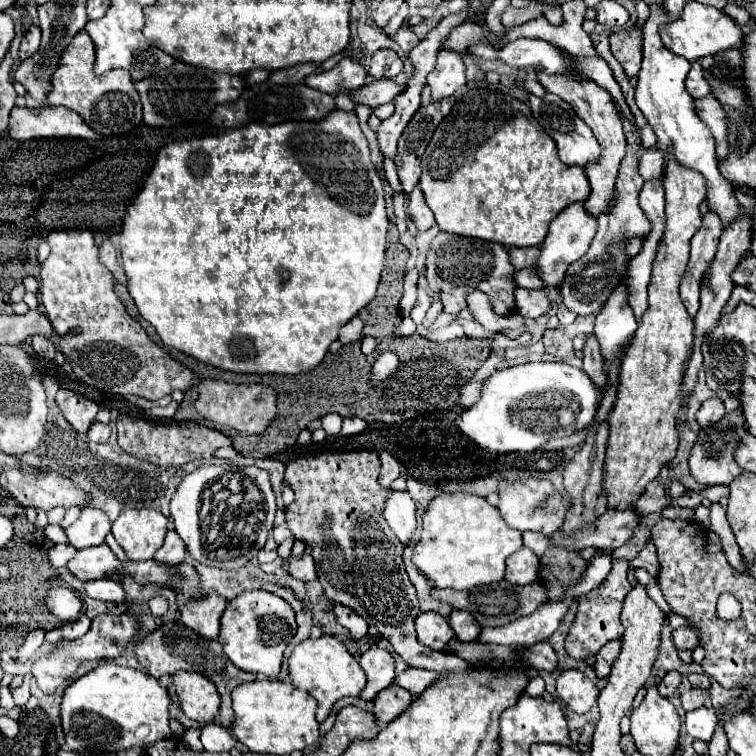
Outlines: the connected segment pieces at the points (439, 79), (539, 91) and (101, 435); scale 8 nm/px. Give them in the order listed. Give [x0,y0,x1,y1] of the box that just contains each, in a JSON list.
[[426,51,466,101],[524,67,546,95],[88,421,110,443]]

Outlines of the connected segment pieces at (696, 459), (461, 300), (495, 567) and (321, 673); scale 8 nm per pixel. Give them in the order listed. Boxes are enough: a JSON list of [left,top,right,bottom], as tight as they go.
[[690,407,746,485],[426,231,516,315],[412,493,522,589],[288,635,366,723]]

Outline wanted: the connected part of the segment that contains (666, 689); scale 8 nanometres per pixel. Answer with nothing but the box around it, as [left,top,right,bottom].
[658,671,680,697]

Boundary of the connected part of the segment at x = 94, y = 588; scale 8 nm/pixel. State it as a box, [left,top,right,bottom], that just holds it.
[84,579,126,603]

